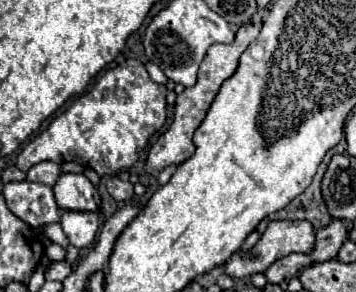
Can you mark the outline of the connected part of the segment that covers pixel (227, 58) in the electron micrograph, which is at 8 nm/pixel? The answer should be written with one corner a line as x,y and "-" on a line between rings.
242,24
236,32
236,38
232,44
212,44
198,68
198,82
192,86
192,88
186,88
178,98
176,98
176,104
174,104
174,120
170,124
170,128
160,134
160,138
156,140
156,144
150,148
148,152
148,158
146,158
146,172
152,174
152,176
158,176
166,166
170,164
182,164
188,156
192,156
194,152
194,144
192,144
192,134
194,130
200,126
200,122
204,120
216,92
220,90
222,82
232,76
232,72
236,70
236,64
238,64
238,58
240,54
244,52
244,48
258,36
258,28
254,24

